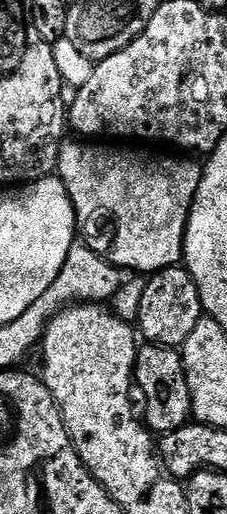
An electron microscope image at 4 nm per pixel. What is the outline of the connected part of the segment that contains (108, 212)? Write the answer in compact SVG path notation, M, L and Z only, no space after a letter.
M73 140L59 148L56 173L62 178L77 220L90 225L91 231L102 237L110 236L110 264L122 271L131 269L134 275L153 275L161 269L181 266L186 247L186 225L190 221L194 196L202 182L203 166L186 155L141 157L138 153L125 153L122 149L105 149L102 143Z

